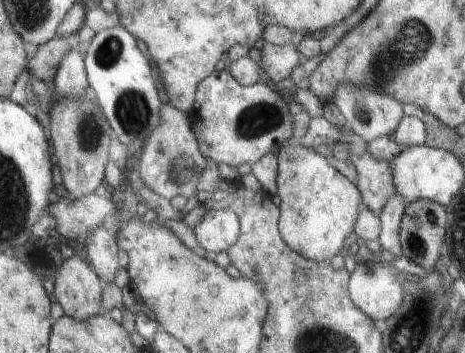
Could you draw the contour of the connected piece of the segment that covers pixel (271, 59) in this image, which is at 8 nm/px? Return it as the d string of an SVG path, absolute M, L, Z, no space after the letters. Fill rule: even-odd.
M294 42L276 46L274 43L264 43L261 49L260 68L263 76L274 83L280 83L300 64L300 56L294 50Z

